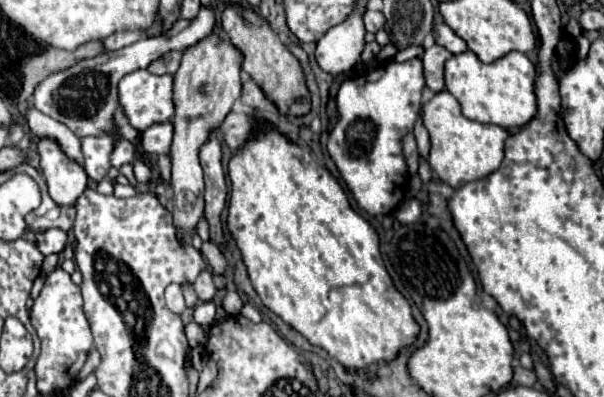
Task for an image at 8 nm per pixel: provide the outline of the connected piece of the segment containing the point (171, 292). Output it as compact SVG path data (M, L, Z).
M171 283L167 289L165 289L165 301L167 301L167 307L181 315L183 309L185 309L185 297L183 297L183 287L177 285L177 283Z

